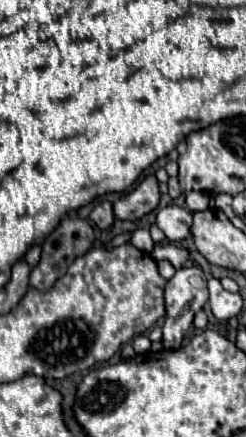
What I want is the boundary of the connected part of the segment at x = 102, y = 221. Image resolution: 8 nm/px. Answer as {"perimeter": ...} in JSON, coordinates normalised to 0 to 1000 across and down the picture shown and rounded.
{"perimeter":[[[407,460],[374,487],[366,487],[366,506],[390,510],[407,524],[439,524],[463,510],[463,487],[455,487],[455,465],[439,460]]]}

